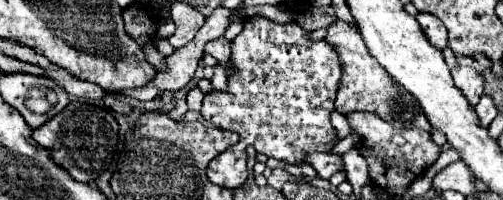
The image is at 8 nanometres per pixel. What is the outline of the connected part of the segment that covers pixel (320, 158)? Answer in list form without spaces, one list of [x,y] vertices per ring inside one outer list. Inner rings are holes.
[[[312,153],[312,155],[306,155],[306,161],[316,169],[316,173],[322,177],[322,179],[330,179],[336,171],[344,169],[344,159],[340,153]]]

